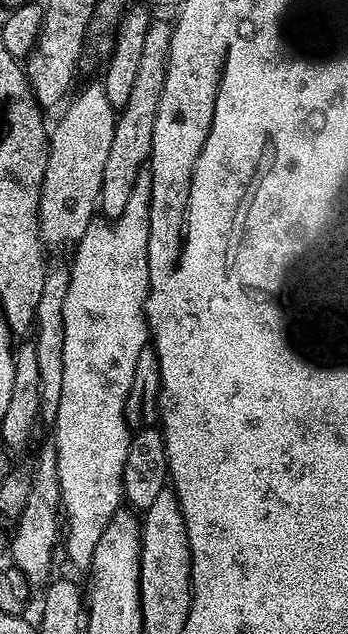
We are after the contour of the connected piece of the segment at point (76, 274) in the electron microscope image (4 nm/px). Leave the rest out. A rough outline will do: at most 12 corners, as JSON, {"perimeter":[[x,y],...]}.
{"perimeter":[[151,169],[74,245],[53,425],[67,556],[124,503]]}

